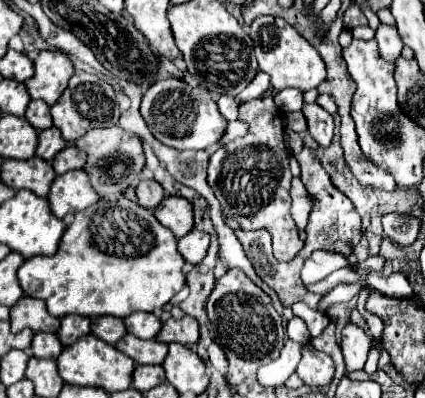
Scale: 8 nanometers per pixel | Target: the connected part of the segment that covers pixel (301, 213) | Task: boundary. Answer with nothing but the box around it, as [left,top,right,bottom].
[290,177,310,230]

